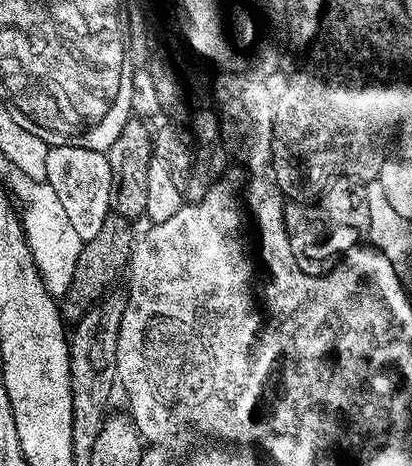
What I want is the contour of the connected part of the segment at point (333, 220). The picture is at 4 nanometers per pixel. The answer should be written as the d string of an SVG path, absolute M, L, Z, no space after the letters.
M340 178L332 180L320 199L311 203L285 204L285 228L291 241L291 251L299 269L312 275L321 275L334 266L352 247L358 246L368 236L370 209L367 204L365 184Z

